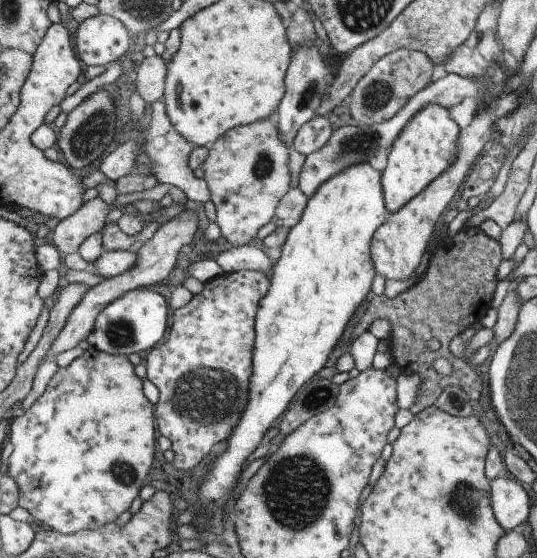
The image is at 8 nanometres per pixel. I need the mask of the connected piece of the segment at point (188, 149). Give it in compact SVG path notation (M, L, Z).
M164 99L156 101L152 107L150 107L150 119L148 119L148 145L146 145L146 151L150 155L150 159L154 161L154 177L158 179L158 183L170 183L170 185L176 185L178 189L184 191L186 199L190 201L196 201L196 203L206 203L210 201L210 193L208 193L208 185L206 185L206 179L198 179L194 175L194 169L190 167L190 155L192 151L196 149L194 143L190 143L184 135L180 135L180 131L172 125L170 117L168 117L168 103Z

